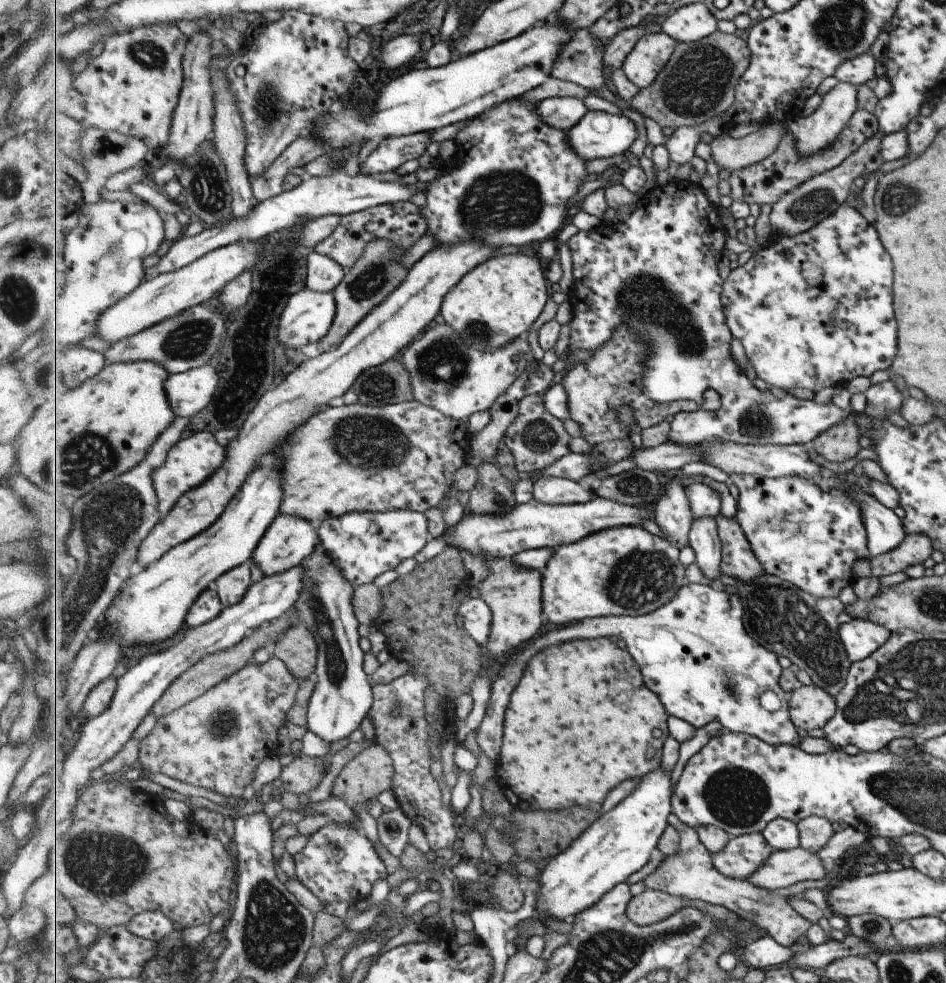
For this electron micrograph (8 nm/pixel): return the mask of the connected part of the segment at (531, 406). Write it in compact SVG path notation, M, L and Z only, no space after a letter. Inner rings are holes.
M528 395L520 403L520 414L511 424L504 438L506 447L514 456L516 468L524 476L537 474L571 453L571 434L565 430L563 420L556 418L543 404L543 396Z

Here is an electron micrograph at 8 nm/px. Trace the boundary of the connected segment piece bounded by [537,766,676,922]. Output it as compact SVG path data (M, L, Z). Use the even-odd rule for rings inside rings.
M661 766L645 774L631 796L611 812L602 814L570 848L549 861L537 877L540 882L538 912L557 920L574 920L575 916L612 892L617 884L627 882L629 876L647 866L668 828L667 818L673 813L676 785L671 784L670 774Z

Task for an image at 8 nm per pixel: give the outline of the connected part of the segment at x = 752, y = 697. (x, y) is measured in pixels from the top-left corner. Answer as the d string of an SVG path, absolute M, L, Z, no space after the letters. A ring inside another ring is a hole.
M691 583L681 588L681 591L662 608L642 616L621 616L621 618L591 618L581 624L571 624L559 630L553 630L533 640L531 644L524 644L516 654L502 660L503 668L491 685L490 700L486 708L486 715L477 729L478 747L482 753L496 765L500 762L501 750L505 742L504 726L506 713L515 688L521 683L525 668L528 668L529 660L533 660L535 654L541 650L561 644L567 640L577 638L609 638L613 640L624 640L627 649L633 659L640 666L645 684L649 690L657 694L657 698L663 702L668 714L677 716L689 722L695 728L720 725L729 731L737 733L748 733L771 745L793 745L800 746L802 738L799 737L797 726L793 723L790 714L789 694L780 686L782 672L779 664L778 654L768 650L755 640L747 630L747 609L739 595L729 592L721 592L716 586ZM765 692L774 692L782 702L781 707L774 713L767 712L761 704L761 696Z

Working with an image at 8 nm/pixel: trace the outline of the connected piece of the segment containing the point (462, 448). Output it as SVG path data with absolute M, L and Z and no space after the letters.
M408 401L386 406L375 407L362 403L347 404L338 408L326 408L313 416L305 425L299 427L291 433L289 444L285 444L285 460L288 461L285 466L285 500L281 504L280 515L301 516L305 520L318 520L322 523L331 518L338 518L351 512L389 512L389 510L410 510L416 512L427 512L430 508L435 508L441 504L441 500L453 484L456 483L456 474L466 465L469 454L472 451L472 430L469 429L469 418L467 420L454 420L446 416L438 409L426 406L418 401Z

